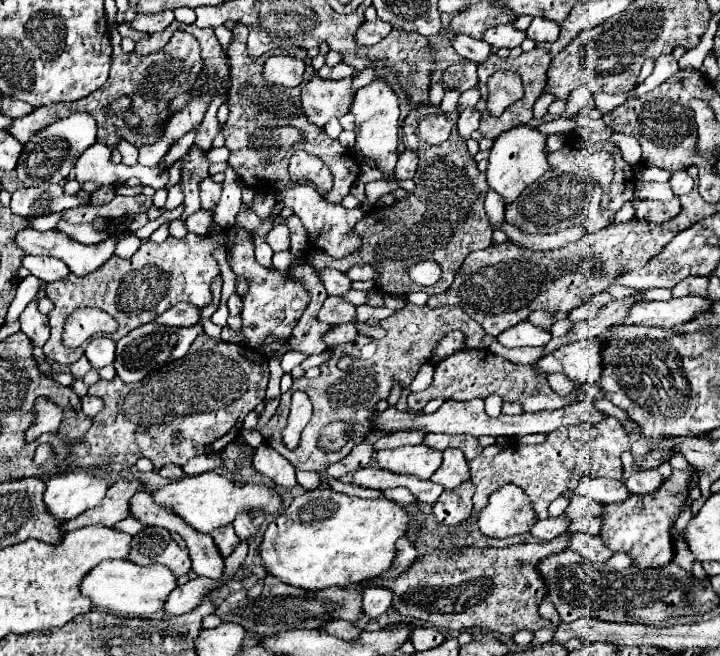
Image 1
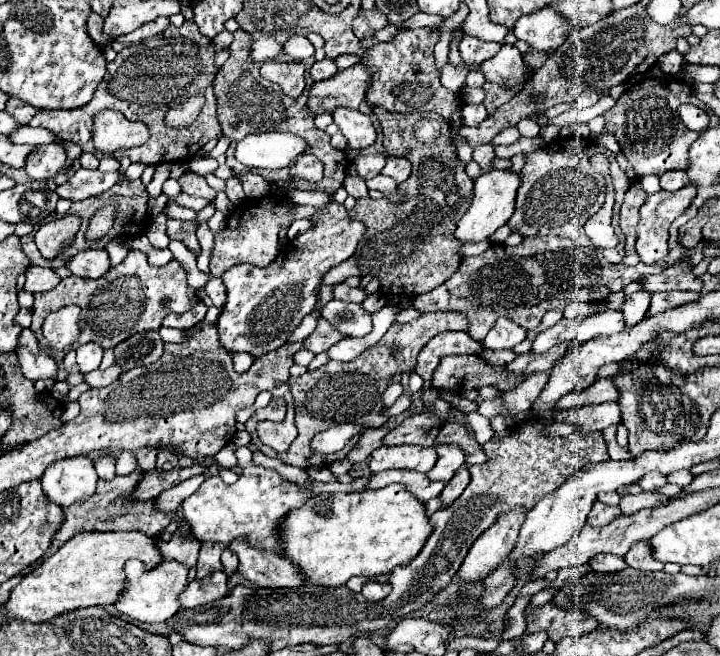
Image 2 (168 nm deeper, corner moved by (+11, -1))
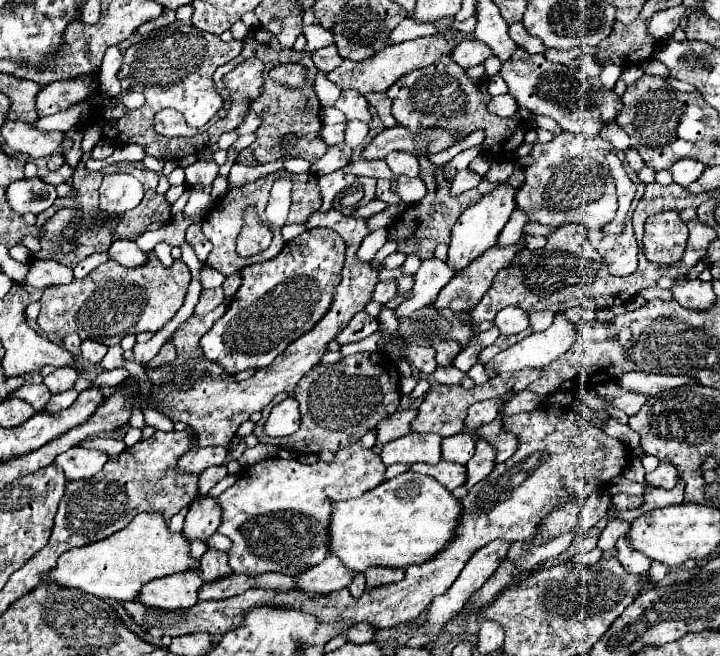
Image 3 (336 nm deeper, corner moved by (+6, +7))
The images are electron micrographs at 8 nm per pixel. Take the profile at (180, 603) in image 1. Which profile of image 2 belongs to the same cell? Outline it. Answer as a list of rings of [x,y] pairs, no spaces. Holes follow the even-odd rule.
[[[223,571],[211,573],[205,579],[195,579],[189,583],[185,593],[181,593],[181,607],[197,607],[211,601],[217,601],[221,597],[227,597],[227,575]]]

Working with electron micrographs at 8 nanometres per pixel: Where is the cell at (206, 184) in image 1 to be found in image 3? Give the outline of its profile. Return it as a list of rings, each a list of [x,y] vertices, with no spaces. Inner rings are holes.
[[[196,161],[186,167],[186,183],[188,185],[204,185],[210,187],[218,175],[218,165],[214,161]]]

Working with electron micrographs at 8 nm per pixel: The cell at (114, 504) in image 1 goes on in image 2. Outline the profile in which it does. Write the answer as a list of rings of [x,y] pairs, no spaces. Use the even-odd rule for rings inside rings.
[[[189,465],[189,467],[173,467],[173,469],[161,469],[155,467],[153,471],[147,471],[143,481],[135,489],[135,497],[141,501],[155,499],[161,495],[165,489],[171,489],[173,485],[179,485],[181,481],[193,477],[193,475],[203,475],[207,471],[205,465]]]

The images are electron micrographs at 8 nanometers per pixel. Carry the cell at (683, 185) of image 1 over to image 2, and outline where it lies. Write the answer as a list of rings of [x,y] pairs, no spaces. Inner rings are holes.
[[[667,171],[661,175],[661,189],[665,191],[677,191],[689,183],[689,177],[685,171]]]

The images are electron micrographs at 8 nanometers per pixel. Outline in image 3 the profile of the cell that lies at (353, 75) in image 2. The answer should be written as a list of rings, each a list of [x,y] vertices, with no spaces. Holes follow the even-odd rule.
[[[458,31],[454,37],[454,43],[446,43],[440,35],[432,35],[432,37],[418,37],[412,41],[404,41],[400,45],[390,45],[380,53],[374,53],[372,57],[368,57],[366,61],[352,61],[352,59],[344,59],[342,65],[334,71],[330,71],[326,77],[336,83],[340,89],[356,89],[358,93],[366,95],[370,91],[386,91],[390,85],[394,85],[394,81],[398,81],[398,77],[402,77],[404,73],[410,73],[414,69],[426,67],[430,63],[434,63],[442,53],[450,53],[456,45],[458,39],[472,39],[474,35],[462,33]]]

